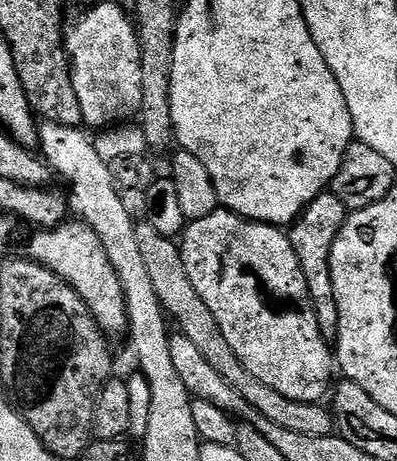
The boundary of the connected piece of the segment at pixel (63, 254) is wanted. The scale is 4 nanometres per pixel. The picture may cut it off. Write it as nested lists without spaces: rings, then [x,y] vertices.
[[[66,220],[53,229],[37,229],[29,241],[27,256],[30,261],[55,271],[59,279],[73,286],[74,291],[81,296],[83,303],[91,311],[93,318],[97,320],[97,326],[101,328],[102,333],[124,334],[129,327],[128,315],[123,315],[125,301],[109,301],[109,291],[117,293],[118,287],[121,286],[119,275],[111,265],[103,243],[95,231],[80,220],[73,220],[75,221]]]

